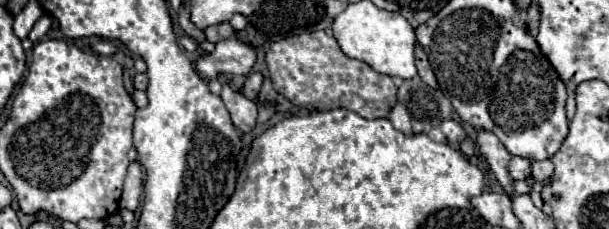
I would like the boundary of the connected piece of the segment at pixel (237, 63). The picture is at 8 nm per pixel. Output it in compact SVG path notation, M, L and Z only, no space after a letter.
M230 37L216 43L216 49L210 55L200 57L196 69L202 77L214 79L218 73L246 75L250 73L254 63L256 63L256 51L250 45L242 43L240 39Z

